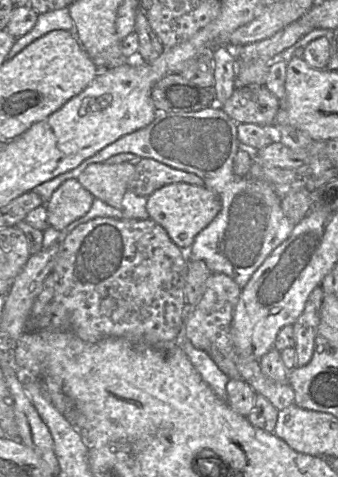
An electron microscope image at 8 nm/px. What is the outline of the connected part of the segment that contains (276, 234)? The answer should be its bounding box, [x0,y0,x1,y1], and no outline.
[32,106,295,289]

